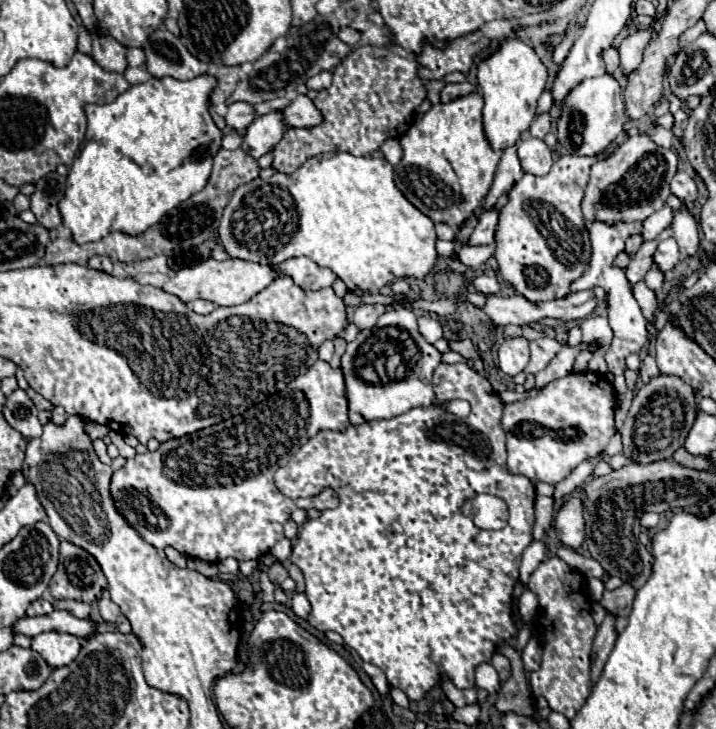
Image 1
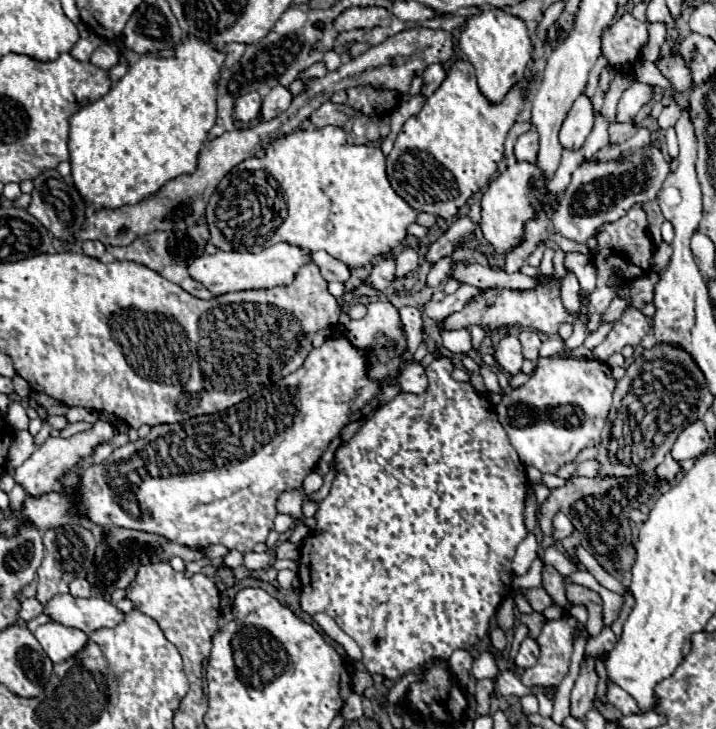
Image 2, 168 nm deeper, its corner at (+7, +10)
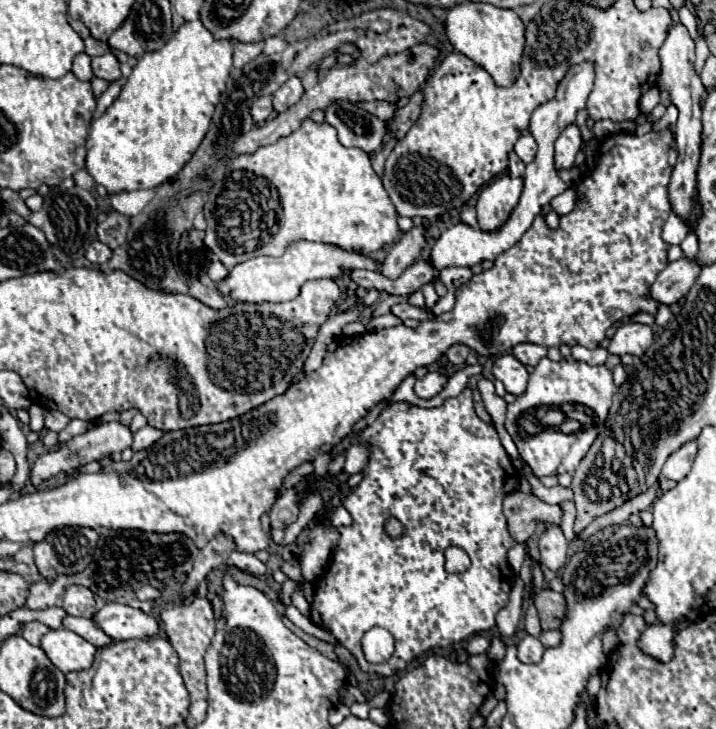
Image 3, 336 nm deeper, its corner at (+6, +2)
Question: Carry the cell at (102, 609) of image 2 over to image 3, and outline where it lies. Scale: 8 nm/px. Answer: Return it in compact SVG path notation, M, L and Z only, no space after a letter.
M106 603L92 615L92 621L114 641L152 637L160 629L158 621L152 615L120 603Z

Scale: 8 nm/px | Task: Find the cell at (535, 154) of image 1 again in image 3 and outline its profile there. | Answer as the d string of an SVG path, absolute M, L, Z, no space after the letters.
M522 135L522 137L516 141L514 151L516 151L516 155L522 159L522 163L528 165L528 163L536 157L536 151L538 151L534 137L532 137L532 135Z

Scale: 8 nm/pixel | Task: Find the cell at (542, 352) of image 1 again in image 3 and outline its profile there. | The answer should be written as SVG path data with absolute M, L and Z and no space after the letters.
M520 343L520 345L516 345L514 347L514 357L520 361L520 363L524 363L524 365L536 365L542 357L546 357L546 347L542 347L542 345L536 345L536 343Z

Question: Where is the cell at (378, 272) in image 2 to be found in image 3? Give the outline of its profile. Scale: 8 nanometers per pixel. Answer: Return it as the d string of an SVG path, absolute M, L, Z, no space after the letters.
M412 227L412 231L404 233L400 237L400 241L396 241L390 247L390 251L388 251L388 255L380 267L380 273L388 279L400 277L400 273L422 255L424 245L426 245L424 243L424 229Z

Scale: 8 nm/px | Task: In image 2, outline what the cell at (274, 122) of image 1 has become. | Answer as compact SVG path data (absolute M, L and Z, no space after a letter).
M283 85L273 87L271 93L263 99L263 107L261 107L263 121L283 113L283 109L287 109L291 105L291 101L293 101L293 95L291 95L291 91L287 87L283 87Z

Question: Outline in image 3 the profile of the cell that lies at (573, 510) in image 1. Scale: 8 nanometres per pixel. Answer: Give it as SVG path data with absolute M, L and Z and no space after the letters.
M550 525L542 533L542 537L538 541L538 547L540 547L542 561L550 571L558 571L558 569L564 567L568 541L566 541L566 537L564 537L564 533L562 533L562 529L558 525Z

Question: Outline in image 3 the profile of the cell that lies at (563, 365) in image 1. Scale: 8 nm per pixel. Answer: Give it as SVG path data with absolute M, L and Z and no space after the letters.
M678 259L674 263L668 263L666 269L652 283L648 295L660 305L674 305L678 299L682 299L688 293L698 273L700 265L688 259Z

